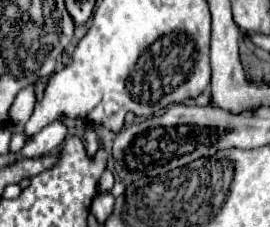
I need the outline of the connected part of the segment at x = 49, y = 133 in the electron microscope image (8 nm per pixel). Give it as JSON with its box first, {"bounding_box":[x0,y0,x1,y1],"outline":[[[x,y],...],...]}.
{"bounding_box":[20,120,68,158],"outline":[[[60,120],[44,126],[38,134],[26,138],[26,144],[20,150],[20,156],[22,158],[40,158],[40,156],[56,150],[62,144],[62,140],[66,138],[66,132],[68,130]]]}

